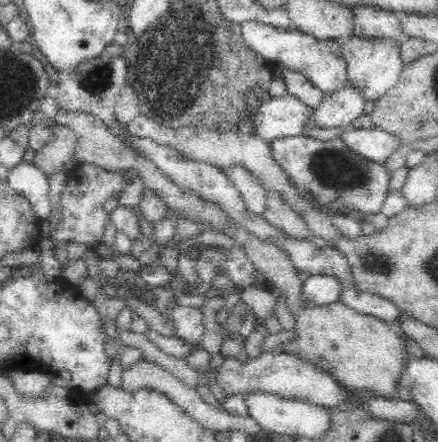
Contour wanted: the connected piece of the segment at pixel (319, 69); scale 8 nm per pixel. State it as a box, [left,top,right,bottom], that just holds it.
[239,19,346,97]

